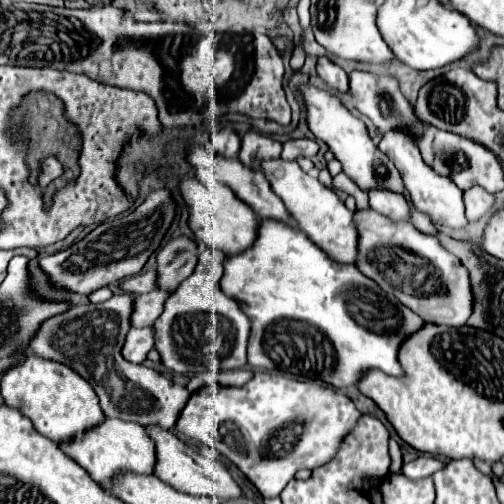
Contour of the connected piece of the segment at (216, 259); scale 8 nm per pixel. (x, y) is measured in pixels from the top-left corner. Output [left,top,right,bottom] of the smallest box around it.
[154,250,250,374]

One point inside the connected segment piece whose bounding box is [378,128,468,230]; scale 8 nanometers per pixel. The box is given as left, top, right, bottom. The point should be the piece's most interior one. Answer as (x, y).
(435, 195)

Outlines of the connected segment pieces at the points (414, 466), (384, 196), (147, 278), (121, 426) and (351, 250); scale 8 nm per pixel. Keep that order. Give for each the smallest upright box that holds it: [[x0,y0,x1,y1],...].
[[402,456,446,480],[368,190,408,220],[120,270,156,296],[58,418,154,486],[260,158,358,264]]

